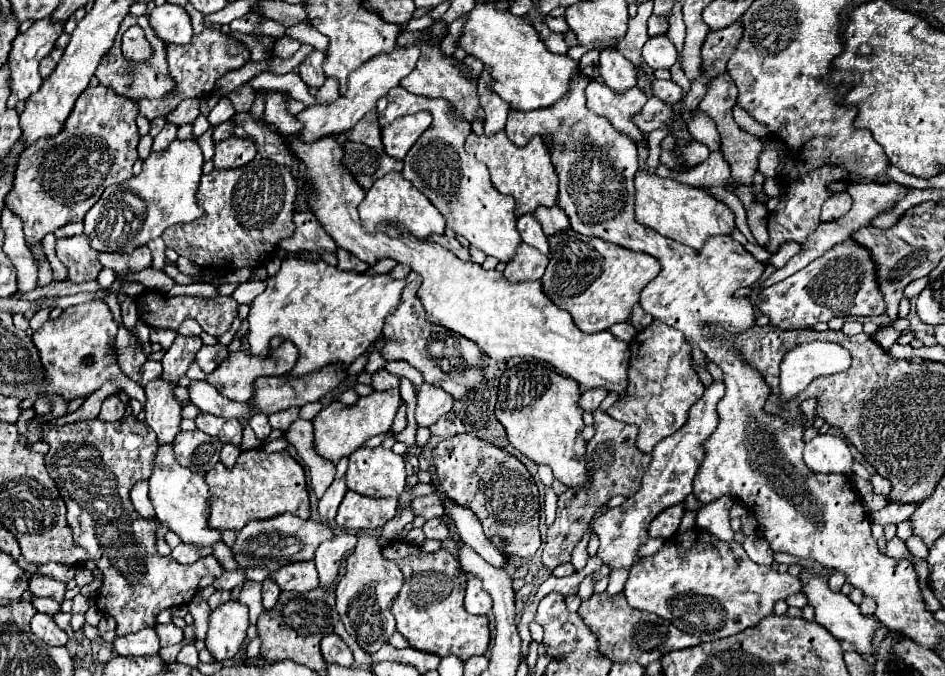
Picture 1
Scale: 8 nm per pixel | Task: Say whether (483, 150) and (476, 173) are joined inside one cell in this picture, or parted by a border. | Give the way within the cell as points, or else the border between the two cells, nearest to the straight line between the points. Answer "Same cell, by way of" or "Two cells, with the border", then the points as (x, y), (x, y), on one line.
Two cells, with the border (471, 133), (465, 141), (466, 152), (476, 157), (476, 160), (479, 160), (488, 167), (490, 180), (498, 192), (514, 197), (517, 219)

